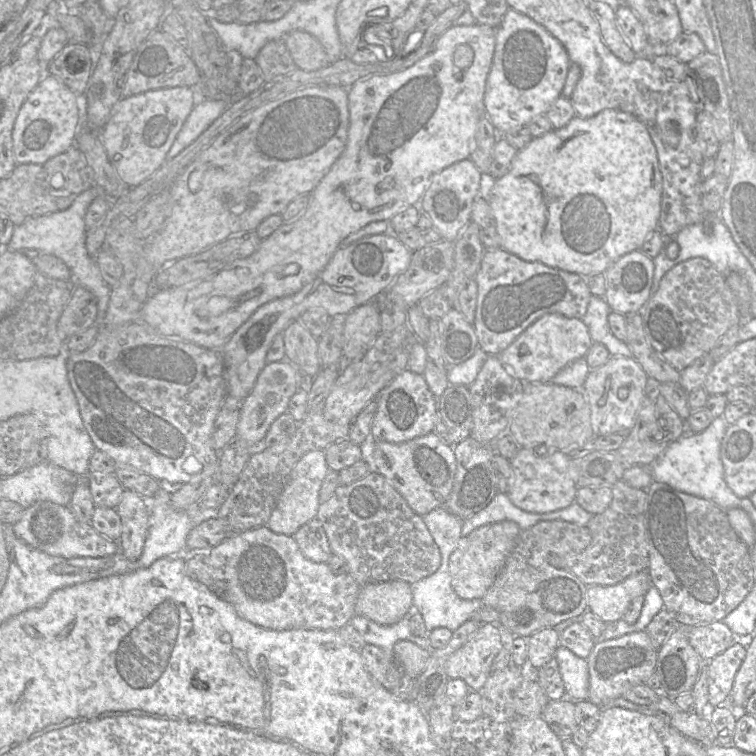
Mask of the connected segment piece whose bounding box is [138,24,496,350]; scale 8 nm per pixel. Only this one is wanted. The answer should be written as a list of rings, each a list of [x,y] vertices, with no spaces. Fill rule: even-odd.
[[[481,24],[470,26],[454,25],[439,37],[430,54],[420,59],[411,67],[389,75],[375,75],[366,79],[361,79],[348,88],[349,129],[345,149],[332,165],[329,172],[310,193],[310,202],[305,213],[293,222],[284,222],[270,236],[262,239],[259,248],[251,256],[232,263],[214,276],[183,286],[153,290],[143,305],[138,320],[147,324],[163,336],[178,338],[206,349],[221,350],[228,339],[259,307],[272,300],[295,294],[305,285],[310,283],[327,266],[335,252],[340,248],[341,242],[346,237],[362,229],[369,223],[375,221],[389,221],[400,211],[413,206],[425,193],[431,178],[435,174],[456,162],[470,159],[478,123],[481,117],[486,114],[484,93],[487,77],[493,63],[495,46],[496,29]],[[459,45],[467,45],[474,52],[472,65],[464,70],[458,68],[453,62],[454,51]]]

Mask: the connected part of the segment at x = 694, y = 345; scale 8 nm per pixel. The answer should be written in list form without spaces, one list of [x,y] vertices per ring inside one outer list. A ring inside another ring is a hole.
[[[702,257],[690,258],[671,268],[641,313],[651,345],[679,372],[709,353],[731,327],[743,322],[738,299],[725,277]]]

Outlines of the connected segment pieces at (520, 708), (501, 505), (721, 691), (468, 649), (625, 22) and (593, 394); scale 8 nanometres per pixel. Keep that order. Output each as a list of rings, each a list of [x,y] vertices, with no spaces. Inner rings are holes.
[[[524,681],[513,694],[513,707],[517,716],[542,717],[549,699],[538,681]]]
[[[498,493],[484,509],[464,520],[461,534],[464,537],[481,526],[505,520],[515,522],[518,524],[520,529],[524,531],[539,521],[550,520],[550,515],[566,511],[573,506],[576,506],[588,513],[580,507],[576,501],[574,501],[570,506],[557,511],[545,514],[530,513],[515,506],[507,494]]]
[[[734,642],[707,664],[709,702],[717,707],[726,704],[735,676],[746,656],[747,648]]]
[[[481,624],[447,660],[447,676],[450,679],[463,679],[470,691],[479,691],[491,674],[492,662],[503,644],[504,631],[498,624]]]
[[[616,5],[615,15],[619,29],[637,57],[654,58],[659,54],[665,54],[665,46],[656,46],[650,43],[643,23],[629,6]]]
[[[610,356],[604,365],[590,369],[582,386],[582,393],[590,408],[595,435],[629,431],[635,423],[641,402],[651,386],[652,381],[633,357]],[[606,380],[610,380],[607,391],[605,391]]]

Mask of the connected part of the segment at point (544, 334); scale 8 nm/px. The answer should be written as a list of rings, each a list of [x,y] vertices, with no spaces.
[[[559,313],[541,316],[497,356],[524,383],[548,383],[566,365],[585,357],[593,341],[584,322]]]

